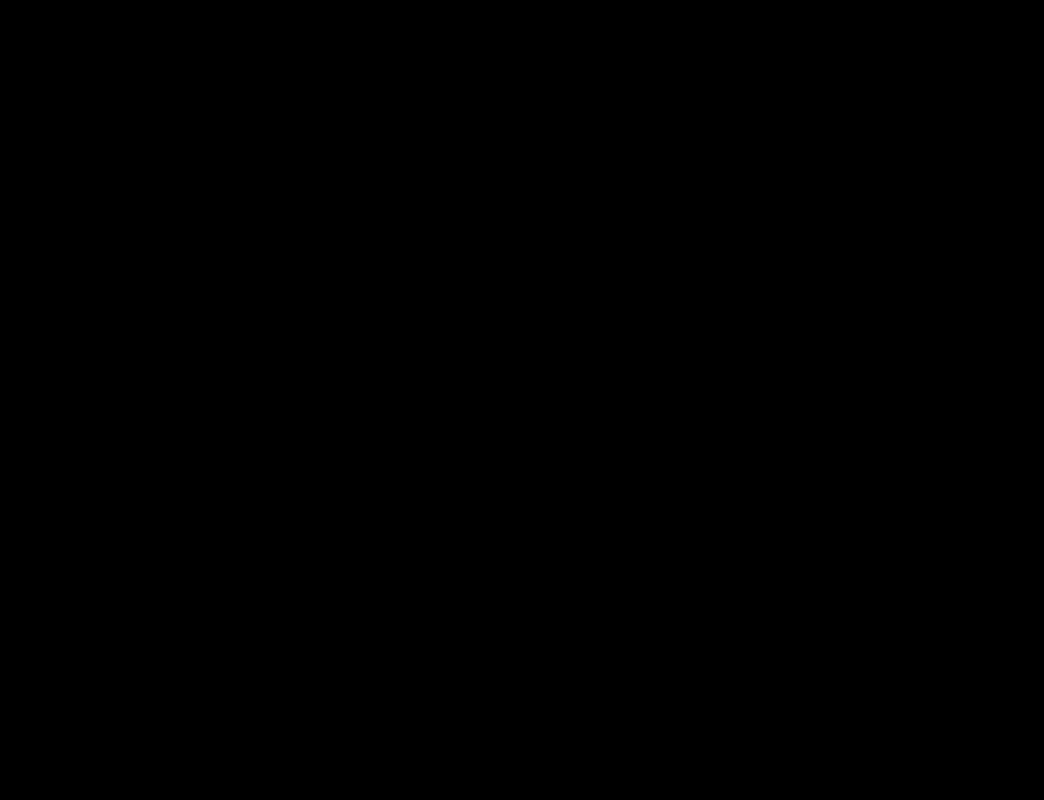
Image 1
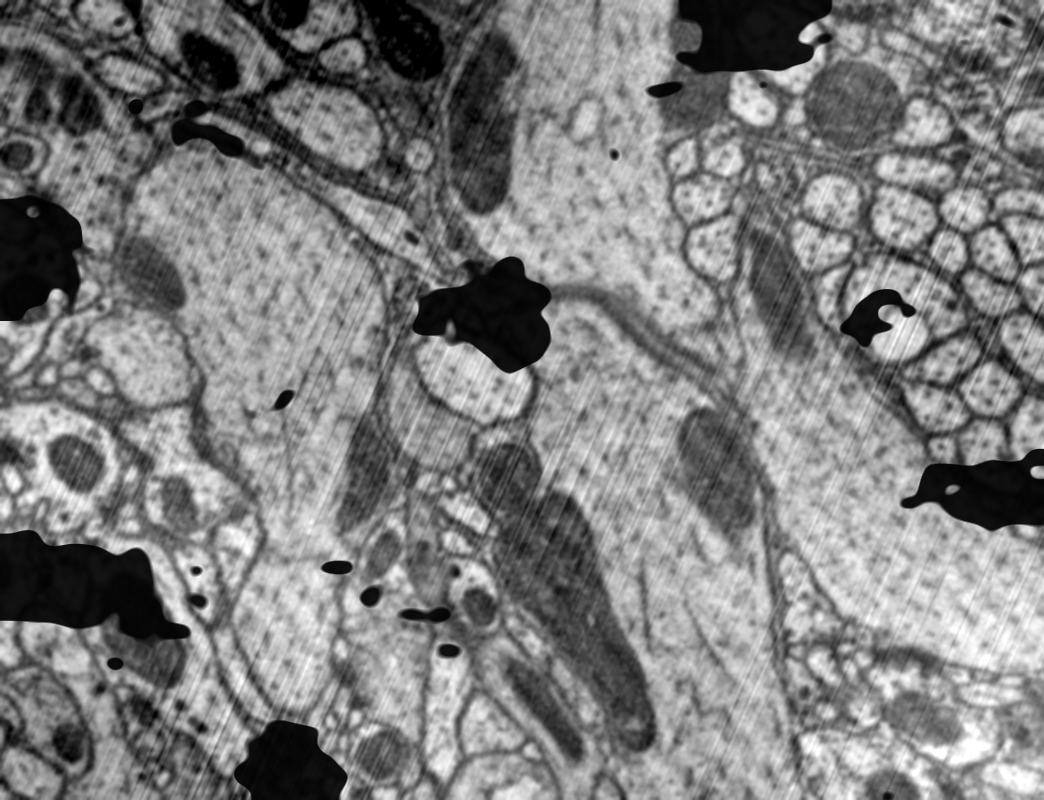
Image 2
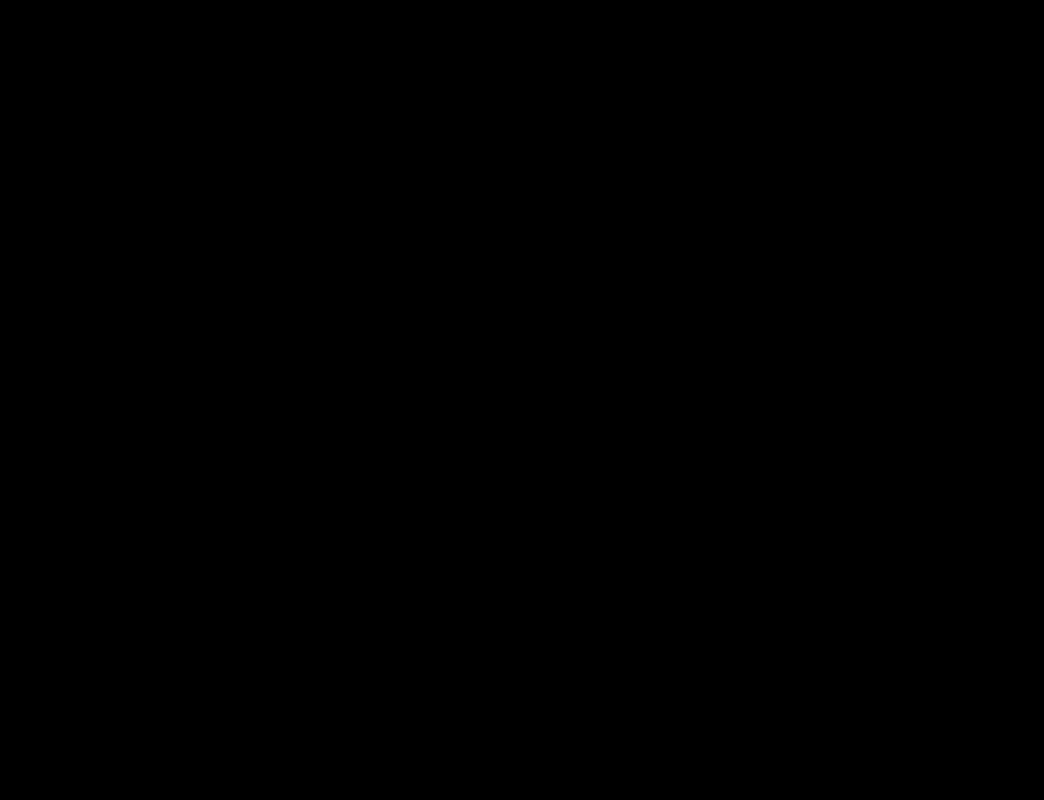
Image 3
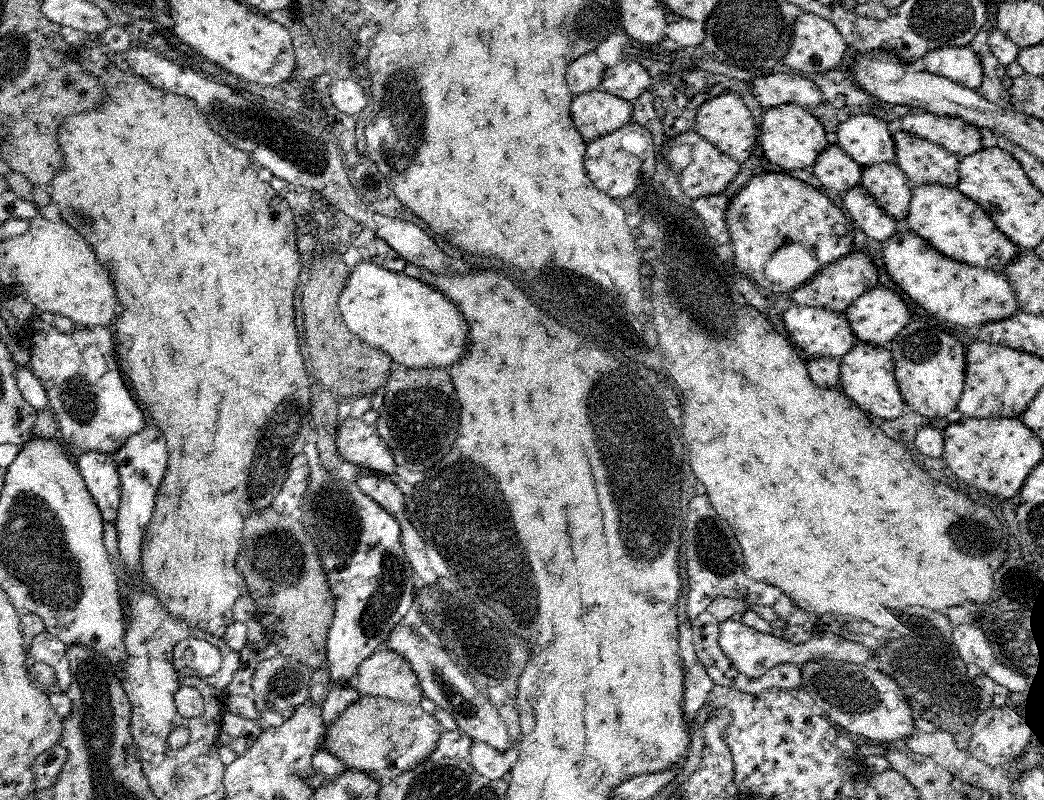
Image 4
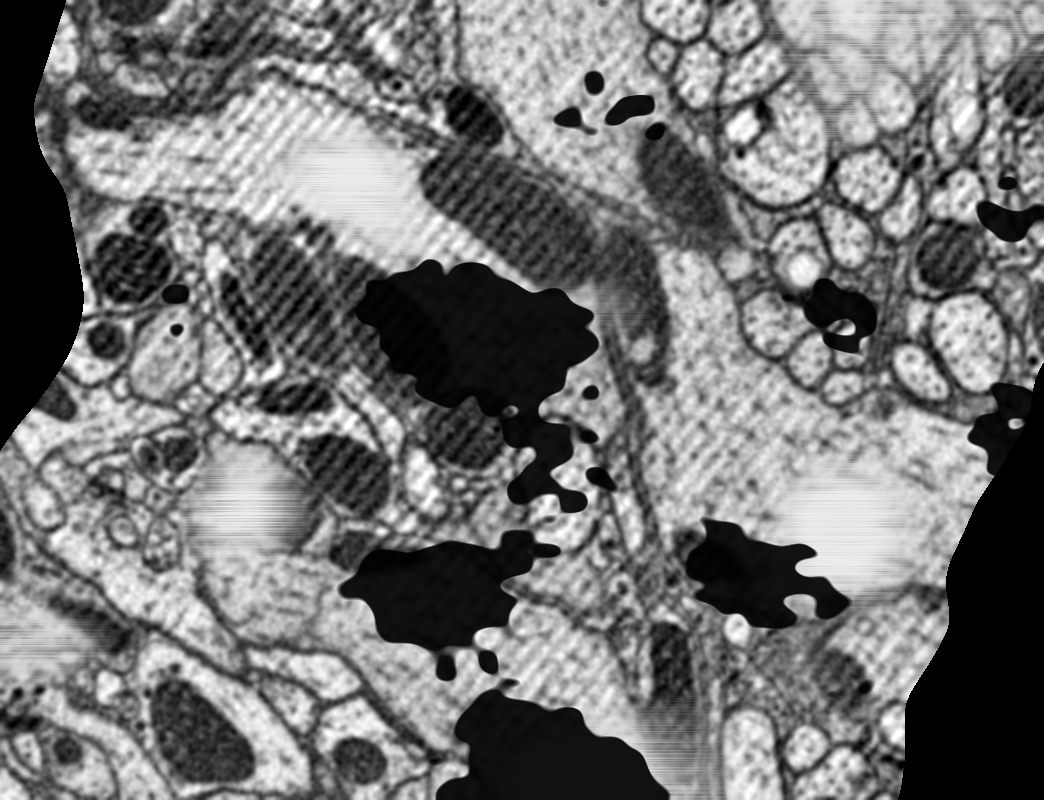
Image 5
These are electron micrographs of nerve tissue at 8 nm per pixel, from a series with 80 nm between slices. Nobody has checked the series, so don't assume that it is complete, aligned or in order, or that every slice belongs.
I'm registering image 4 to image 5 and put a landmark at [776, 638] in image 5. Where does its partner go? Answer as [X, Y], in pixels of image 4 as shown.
[358, 59]

